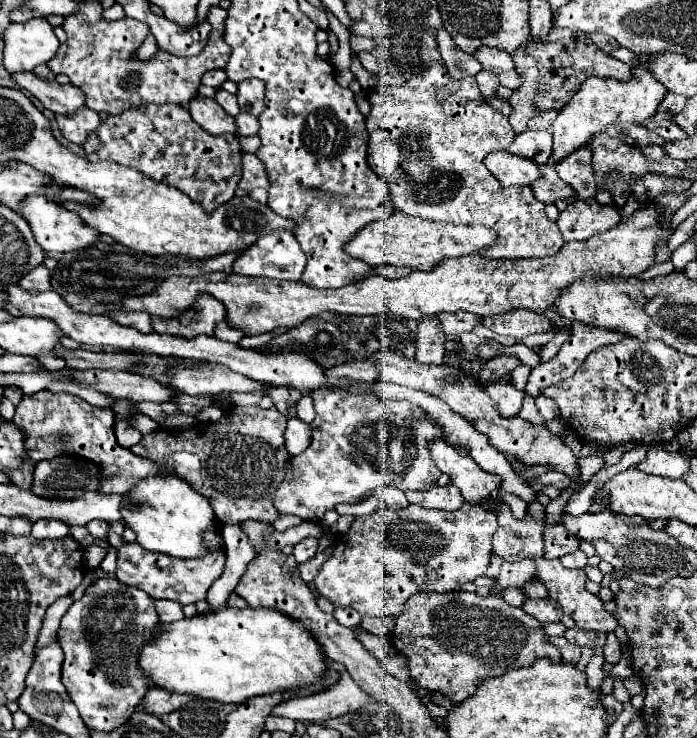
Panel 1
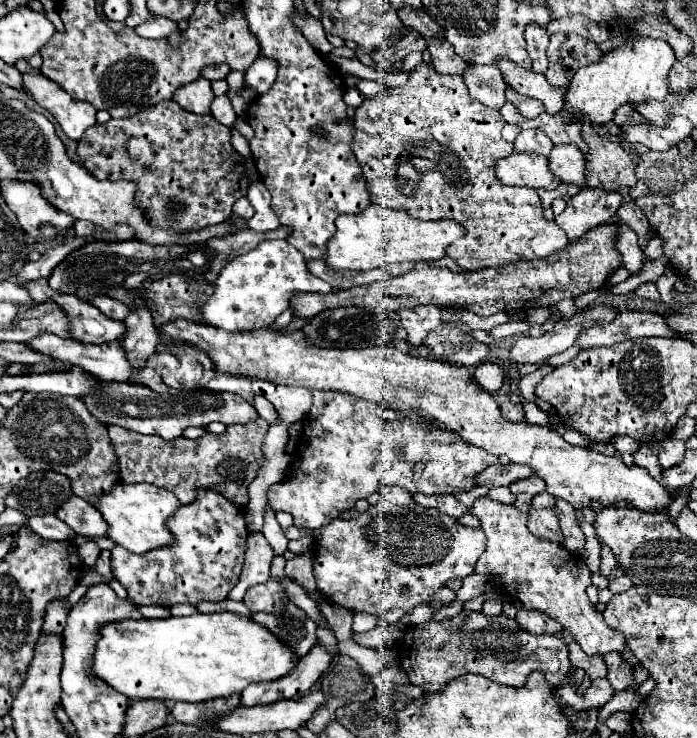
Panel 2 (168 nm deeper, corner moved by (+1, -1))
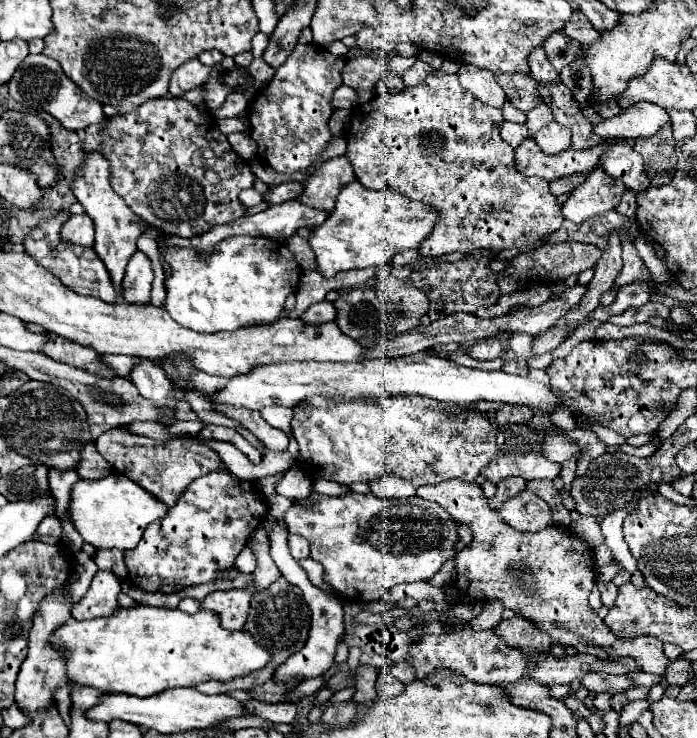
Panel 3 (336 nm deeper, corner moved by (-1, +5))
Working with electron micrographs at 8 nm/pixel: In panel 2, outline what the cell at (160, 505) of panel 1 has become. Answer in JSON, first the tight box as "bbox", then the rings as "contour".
{"bbox":[98,484,180,554],"contour":[[[118,484],[112,492],[104,494],[98,502],[98,510],[108,522],[108,538],[134,554],[146,554],[150,550],[158,550],[170,546],[174,542],[174,534],[168,528],[168,518],[180,508],[180,500],[170,490],[152,486],[152,484]]]}

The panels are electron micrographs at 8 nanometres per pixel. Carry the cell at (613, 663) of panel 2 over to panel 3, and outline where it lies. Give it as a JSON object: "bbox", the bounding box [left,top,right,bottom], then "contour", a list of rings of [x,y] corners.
{"bbox":[630,672,662,686],"contour":[[[632,672],[630,678],[636,680],[636,686],[654,686],[654,684],[660,684],[662,682],[662,676],[656,676],[656,674],[648,674],[648,672]]]}

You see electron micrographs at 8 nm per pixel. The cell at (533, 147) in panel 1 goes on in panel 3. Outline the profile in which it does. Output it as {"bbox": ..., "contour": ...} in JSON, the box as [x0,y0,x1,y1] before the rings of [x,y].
{"bbox":[526,102,552,132],"contour":[[[540,102],[540,104],[536,104],[536,106],[528,112],[526,126],[528,126],[530,132],[536,132],[536,128],[542,128],[542,126],[544,126],[546,122],[550,122],[550,120],[552,120],[550,108],[548,108],[544,102]]]}

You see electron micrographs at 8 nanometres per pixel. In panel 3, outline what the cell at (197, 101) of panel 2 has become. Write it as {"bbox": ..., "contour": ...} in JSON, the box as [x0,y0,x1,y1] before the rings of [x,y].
{"bbox":[168,58,210,96],"contour":[[[196,58],[180,64],[172,76],[170,76],[170,84],[168,84],[168,92],[178,96],[178,94],[184,94],[192,88],[198,88],[204,84],[206,76],[210,76],[210,68],[204,66],[202,62],[198,62]]]}

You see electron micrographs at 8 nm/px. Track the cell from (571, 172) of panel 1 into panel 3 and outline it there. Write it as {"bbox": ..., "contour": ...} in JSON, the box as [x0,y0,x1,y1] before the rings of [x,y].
{"bbox":[530,122,570,154],"contour":[[[550,122],[530,136],[546,154],[558,154],[570,148],[570,128],[560,126],[558,122]]]}

